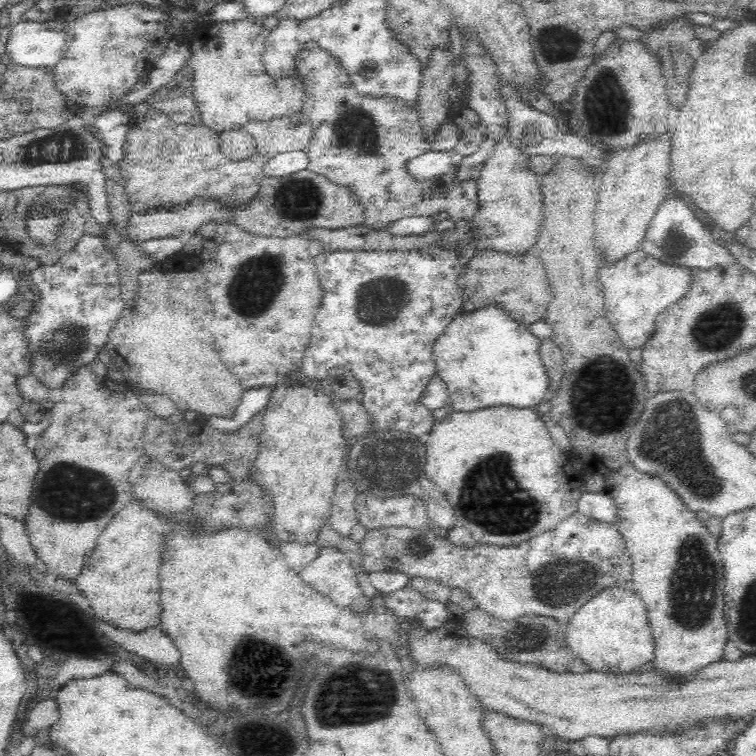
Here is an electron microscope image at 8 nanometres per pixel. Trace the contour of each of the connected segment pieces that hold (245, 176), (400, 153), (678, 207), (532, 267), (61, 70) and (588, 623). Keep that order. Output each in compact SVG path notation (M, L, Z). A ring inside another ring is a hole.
M149 109L142 117L131 116L128 120L128 132L124 140L124 157L116 165L121 173L123 188L127 192L133 213L156 212L177 207L196 197L218 198L226 205L244 205L252 200L260 190L262 168L259 156L252 156L242 162L224 160L224 152L220 152L218 132L206 126L189 126L174 124L164 113Z
M305 42L293 58L295 75L303 82L305 88L304 102L300 114L307 119L311 128L311 140L308 140L306 152L309 157L307 170L336 180L338 184L350 186L350 190L360 198L360 204L366 210L366 218L360 227L382 231L396 220L407 217L444 216L460 225L469 223L476 212L476 202L462 197L461 182L455 174L432 176L421 180L409 172L408 164L423 156L430 150L430 141L426 140L424 129L420 125L418 113L410 110L403 102L392 98L372 98L360 96L353 90L349 78L340 65L316 43Z
M671 193L668 199L657 208L644 240L639 246L640 250L664 266L687 268L692 272L706 271L710 268L734 263L735 260L725 249L716 244L715 230L702 224L692 209L684 201L674 197L673 194Z
M490 250L476 254L463 267L458 276L457 285L463 296L462 312L474 312L490 305L496 305L504 309L520 324L531 325L542 318L545 319L549 303L553 300L546 269L535 254L512 256Z
M122 3L107 9L90 10L72 22L62 23L60 28L66 33L67 49L64 56L52 67L53 83L77 108L84 106L101 107L118 100L139 82L148 64L153 64L160 56L170 34L166 31L167 17L158 8L142 3Z
M618 586L600 590L590 602L578 608L567 626L565 634L569 650L574 650L574 656L590 666L590 670L605 673L641 671L648 668L646 662L652 660L654 638L646 620L646 606L632 590Z

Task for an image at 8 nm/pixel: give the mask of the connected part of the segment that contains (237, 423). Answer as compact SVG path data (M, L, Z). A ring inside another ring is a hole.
M256 387L252 390L244 391L240 395L239 403L234 407L233 413L229 417L212 416L208 422L218 430L238 430L242 424L246 424L260 408L265 408L268 400L272 398L272 392L276 387Z

